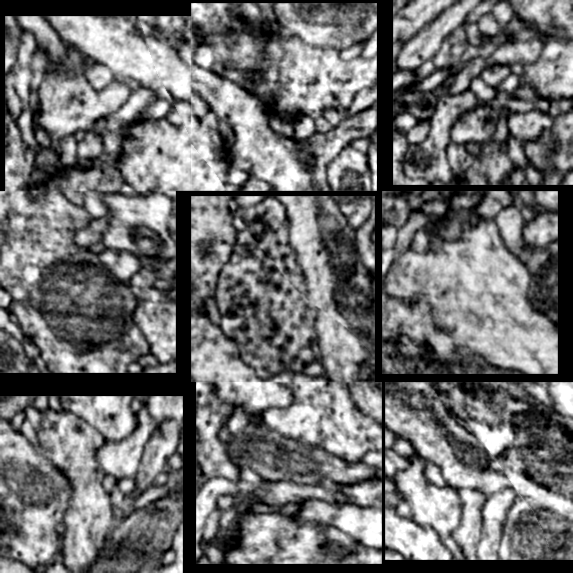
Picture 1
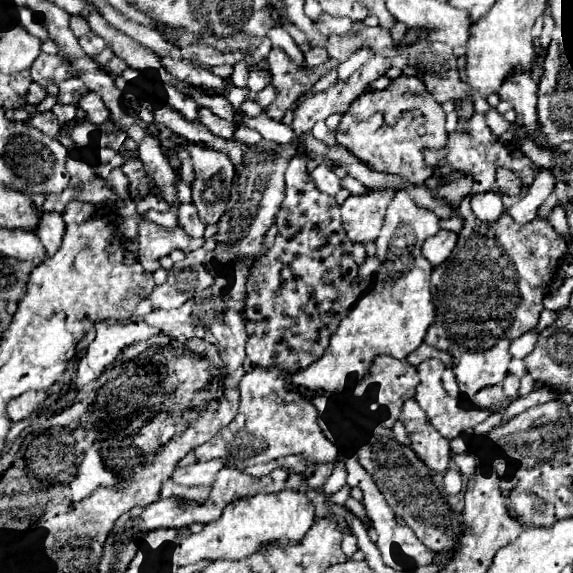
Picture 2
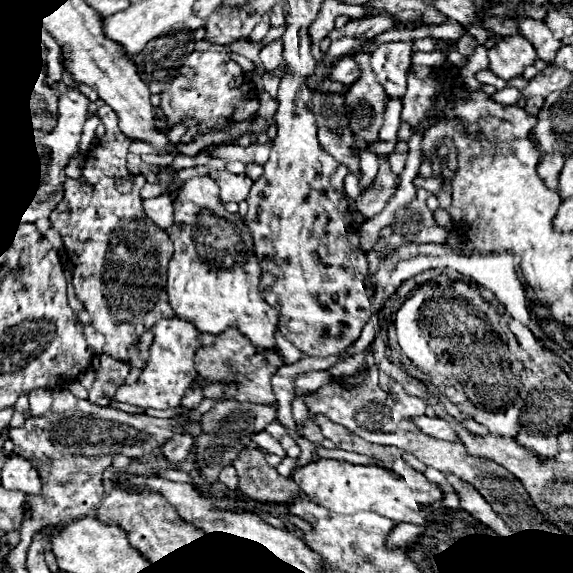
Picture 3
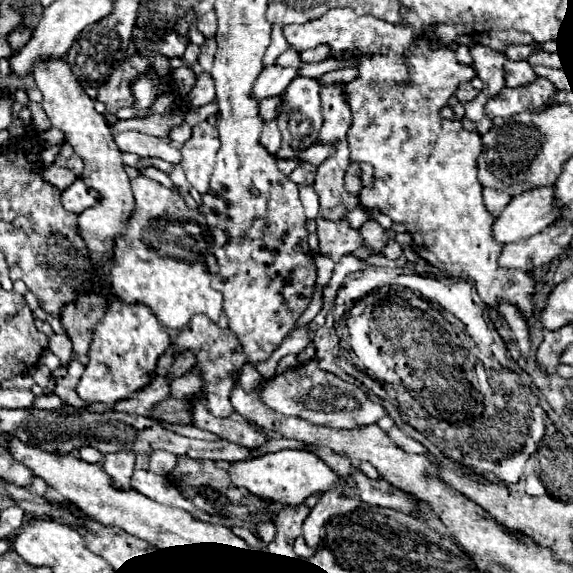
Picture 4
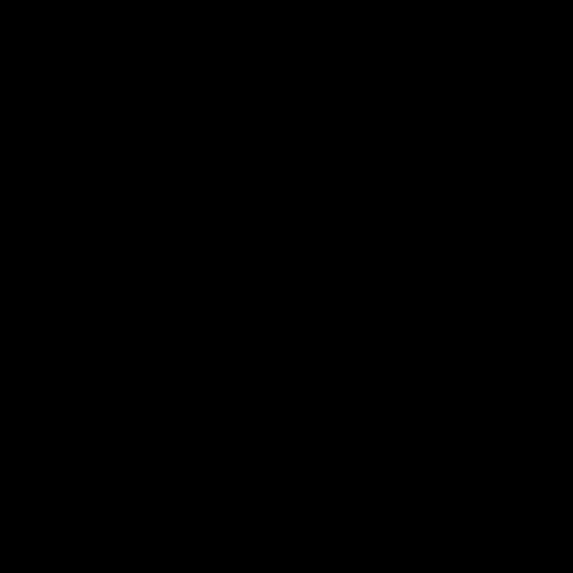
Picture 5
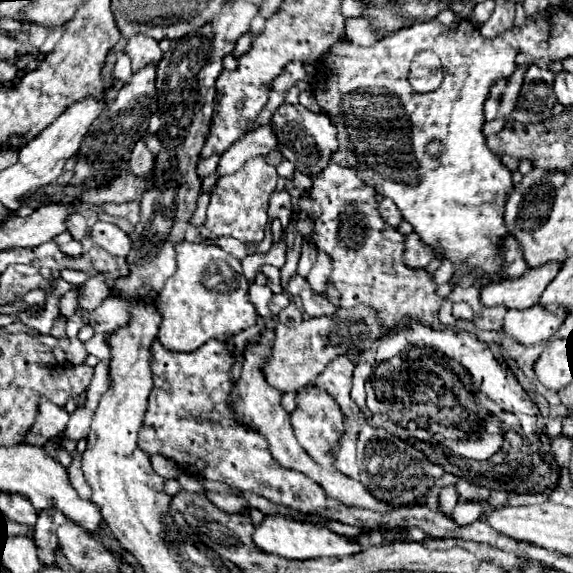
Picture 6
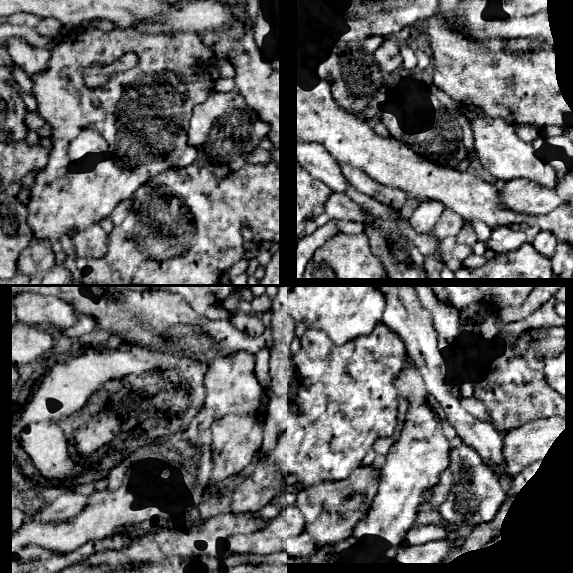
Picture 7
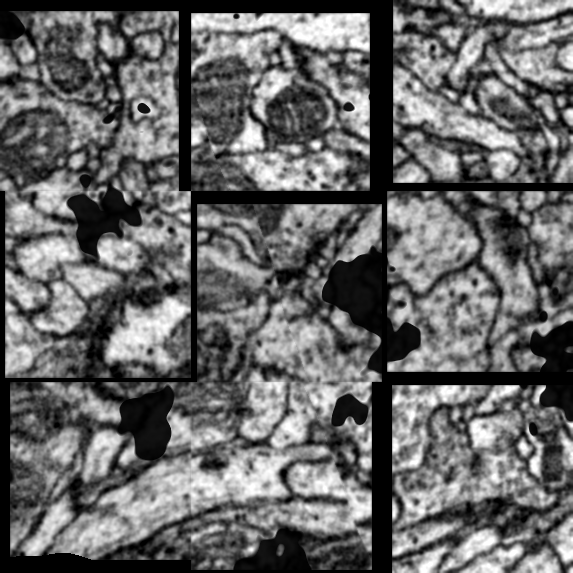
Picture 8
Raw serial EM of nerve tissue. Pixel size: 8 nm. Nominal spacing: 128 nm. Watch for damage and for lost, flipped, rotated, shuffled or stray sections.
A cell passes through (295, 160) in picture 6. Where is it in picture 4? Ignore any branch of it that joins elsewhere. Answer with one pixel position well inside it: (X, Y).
(300, 119)

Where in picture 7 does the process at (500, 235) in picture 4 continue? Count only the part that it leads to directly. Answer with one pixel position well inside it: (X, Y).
(31, 309)

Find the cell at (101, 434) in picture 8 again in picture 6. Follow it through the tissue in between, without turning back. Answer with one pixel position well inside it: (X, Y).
(466, 492)

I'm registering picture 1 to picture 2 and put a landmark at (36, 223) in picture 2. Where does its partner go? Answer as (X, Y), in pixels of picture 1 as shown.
(518, 218)

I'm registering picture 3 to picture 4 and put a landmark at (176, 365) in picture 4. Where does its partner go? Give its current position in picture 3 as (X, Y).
(227, 368)

